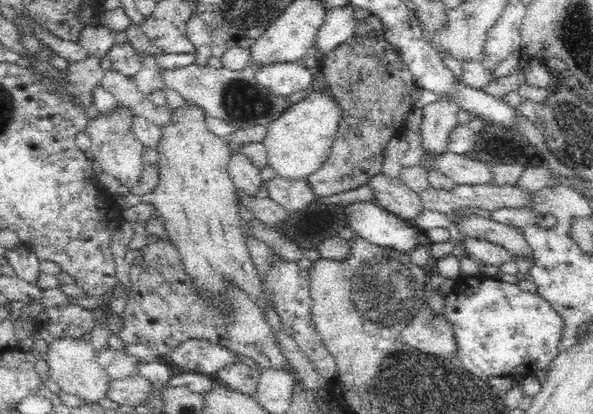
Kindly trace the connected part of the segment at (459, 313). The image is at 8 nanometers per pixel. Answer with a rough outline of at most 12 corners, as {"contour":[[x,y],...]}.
{"contour":[[459,275],[443,315],[457,362],[514,379],[558,356],[564,318],[538,293]]}

